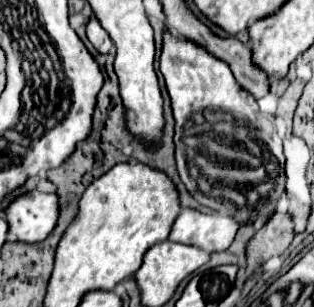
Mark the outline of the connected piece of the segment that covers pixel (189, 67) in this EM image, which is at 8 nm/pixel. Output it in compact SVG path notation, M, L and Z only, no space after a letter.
M163 31L163 49L159 59L159 69L165 77L165 87L171 97L175 125L185 125L187 119L197 111L227 111L235 117L247 119L255 129L257 137L267 143L267 149L283 163L283 141L275 133L275 117L261 113L257 101L249 91L245 91L229 73L229 65L225 61L213 57L207 49L201 49L197 43L187 41L185 37L177 37L171 31Z

